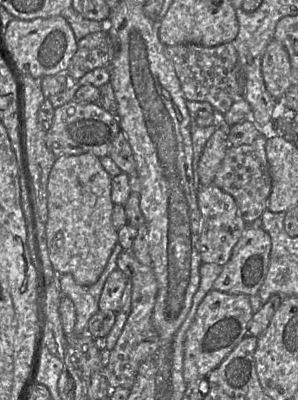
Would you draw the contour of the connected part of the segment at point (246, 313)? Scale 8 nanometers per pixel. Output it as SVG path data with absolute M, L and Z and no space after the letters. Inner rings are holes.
M214 289L206 294L185 336L183 378L186 384L206 378L227 357L248 334L248 326L253 314L248 295Z

